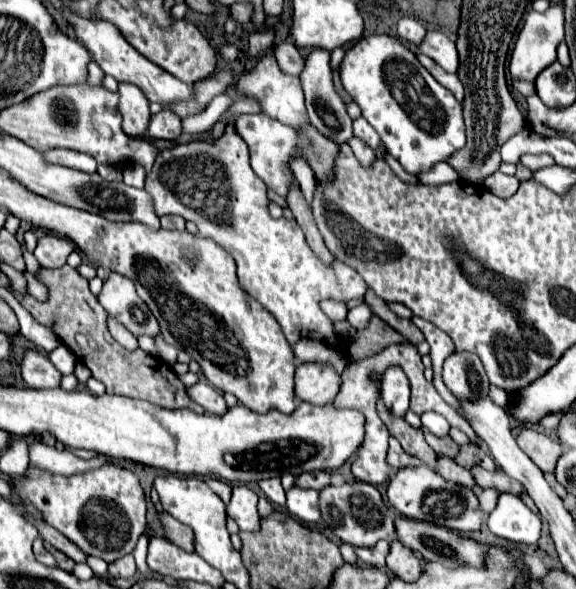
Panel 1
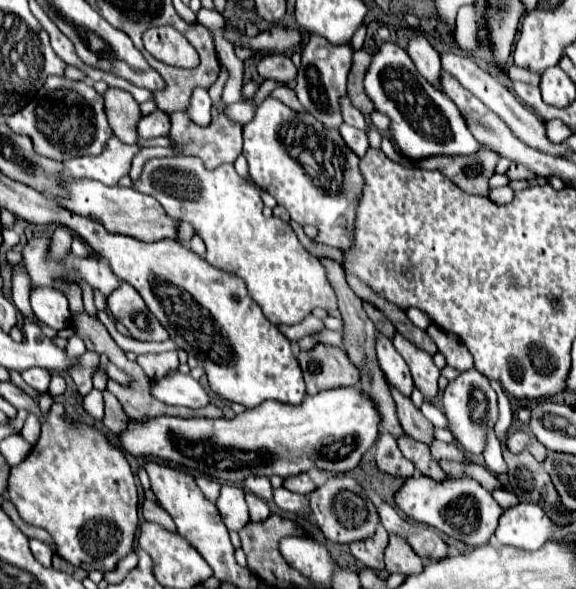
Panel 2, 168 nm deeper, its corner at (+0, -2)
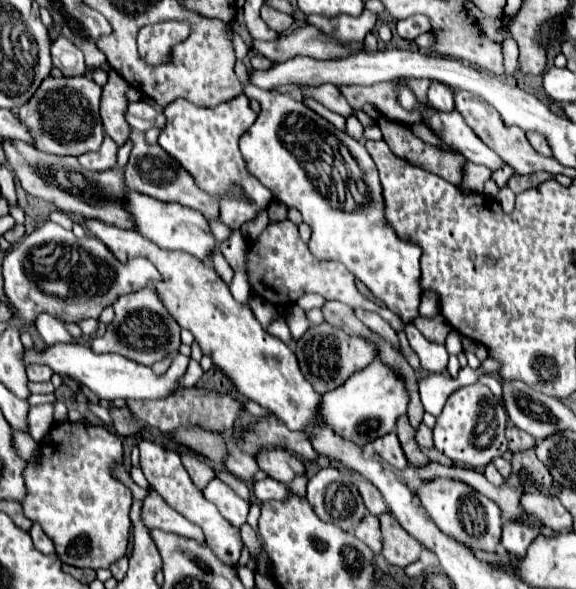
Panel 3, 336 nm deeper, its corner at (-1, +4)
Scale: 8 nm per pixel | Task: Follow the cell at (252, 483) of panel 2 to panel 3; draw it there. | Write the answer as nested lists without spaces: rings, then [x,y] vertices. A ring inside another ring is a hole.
[[[236,446],[230,448],[230,456],[226,458],[224,466],[226,466],[228,472],[232,472],[234,476],[238,476],[244,482],[254,482],[254,474],[260,470],[258,464],[256,464],[256,458],[242,452]]]

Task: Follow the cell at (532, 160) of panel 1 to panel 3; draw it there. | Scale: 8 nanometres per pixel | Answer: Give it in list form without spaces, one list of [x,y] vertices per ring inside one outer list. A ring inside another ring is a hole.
[[[504,164],[502,168],[498,168],[498,170],[496,170],[494,174],[492,174],[492,178],[494,178],[494,180],[496,180],[496,184],[498,184],[500,188],[502,188],[502,186],[504,186],[506,182],[508,182],[508,178],[510,178],[510,176],[514,174],[514,172],[516,172],[516,170],[514,170],[512,166],[508,166],[508,164]]]

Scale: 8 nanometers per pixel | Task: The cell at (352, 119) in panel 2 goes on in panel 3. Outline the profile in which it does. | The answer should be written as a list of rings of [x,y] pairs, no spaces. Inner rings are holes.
[[[322,84],[322,86],[314,86],[314,88],[306,86],[306,88],[302,88],[302,96],[322,102],[326,108],[330,108],[332,112],[342,114],[344,118],[354,114],[354,108],[344,100],[344,94],[334,84]]]

